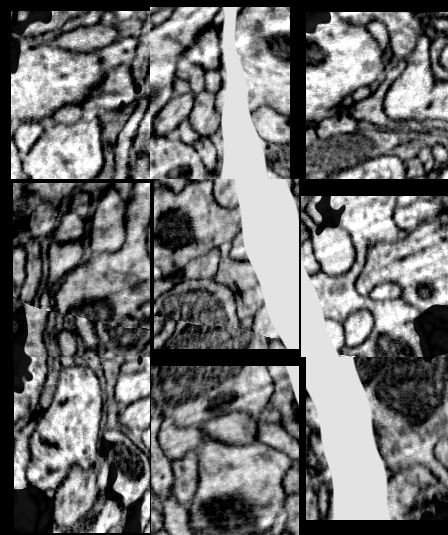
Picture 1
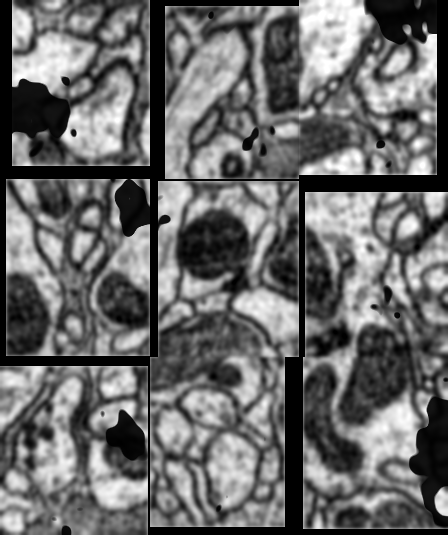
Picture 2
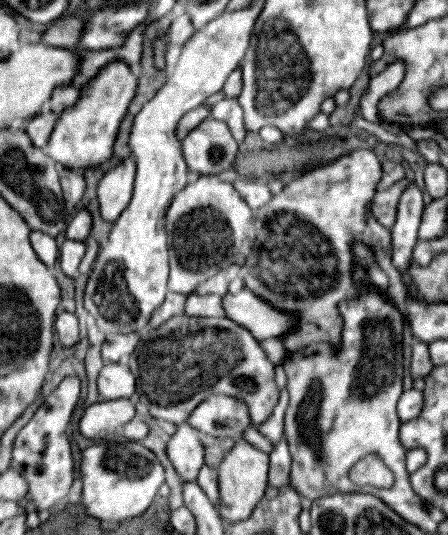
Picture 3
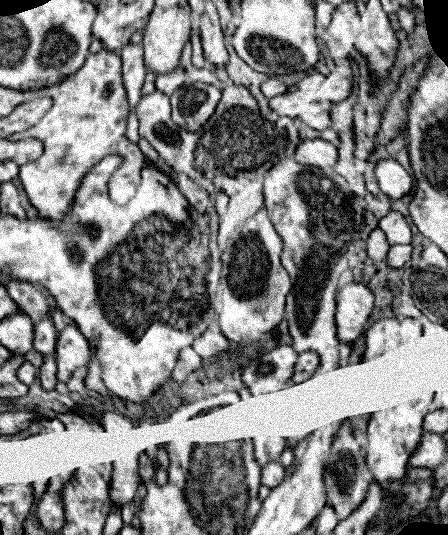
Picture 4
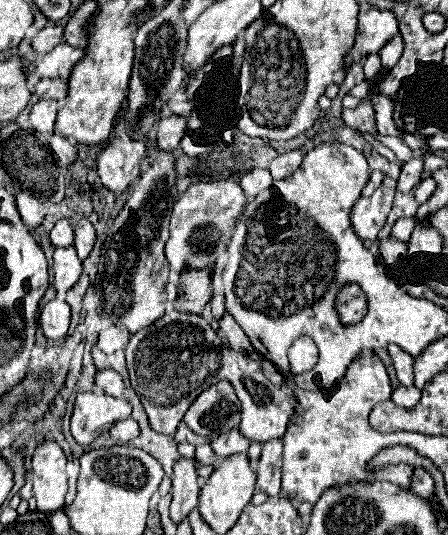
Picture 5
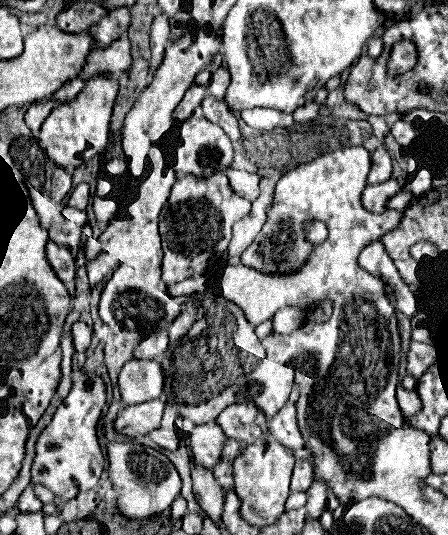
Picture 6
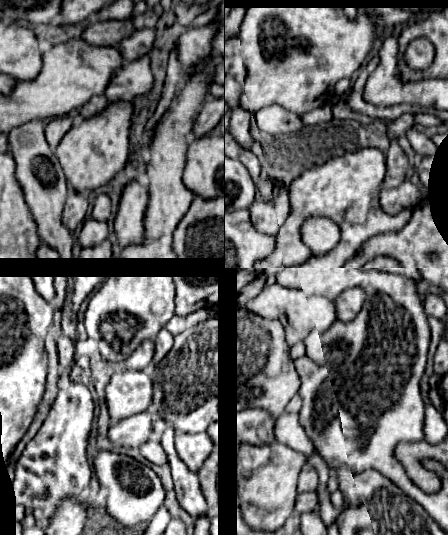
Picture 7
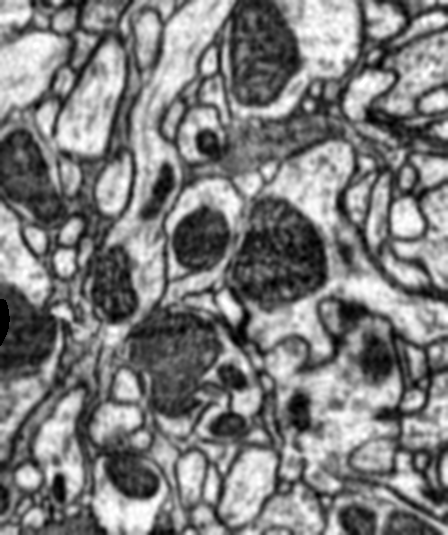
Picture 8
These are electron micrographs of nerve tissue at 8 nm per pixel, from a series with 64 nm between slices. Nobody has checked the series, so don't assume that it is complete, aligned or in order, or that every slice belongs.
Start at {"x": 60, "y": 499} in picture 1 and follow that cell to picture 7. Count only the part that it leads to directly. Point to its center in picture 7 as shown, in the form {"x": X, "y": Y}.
{"x": 68, "y": 522}

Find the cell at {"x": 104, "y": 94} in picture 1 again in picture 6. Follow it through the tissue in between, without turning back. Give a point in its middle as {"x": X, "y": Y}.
{"x": 116, "y": 59}

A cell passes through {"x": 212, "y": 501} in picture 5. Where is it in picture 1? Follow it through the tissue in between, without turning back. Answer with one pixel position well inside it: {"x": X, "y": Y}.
{"x": 243, "y": 495}

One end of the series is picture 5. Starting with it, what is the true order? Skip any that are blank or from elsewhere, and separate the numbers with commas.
5, 4, 8, 3, 2, 6, 7, 1

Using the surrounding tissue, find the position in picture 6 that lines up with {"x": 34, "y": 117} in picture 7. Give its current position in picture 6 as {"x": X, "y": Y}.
{"x": 17, "y": 102}

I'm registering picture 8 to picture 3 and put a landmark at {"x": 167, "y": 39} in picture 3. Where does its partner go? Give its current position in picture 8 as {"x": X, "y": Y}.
{"x": 150, "y": 24}

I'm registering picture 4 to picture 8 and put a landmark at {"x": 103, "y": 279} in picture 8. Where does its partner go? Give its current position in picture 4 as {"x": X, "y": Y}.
{"x": 343, "y": 214}

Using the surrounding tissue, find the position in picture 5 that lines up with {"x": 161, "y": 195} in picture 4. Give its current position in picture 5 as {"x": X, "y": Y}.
{"x": 270, "y": 333}

